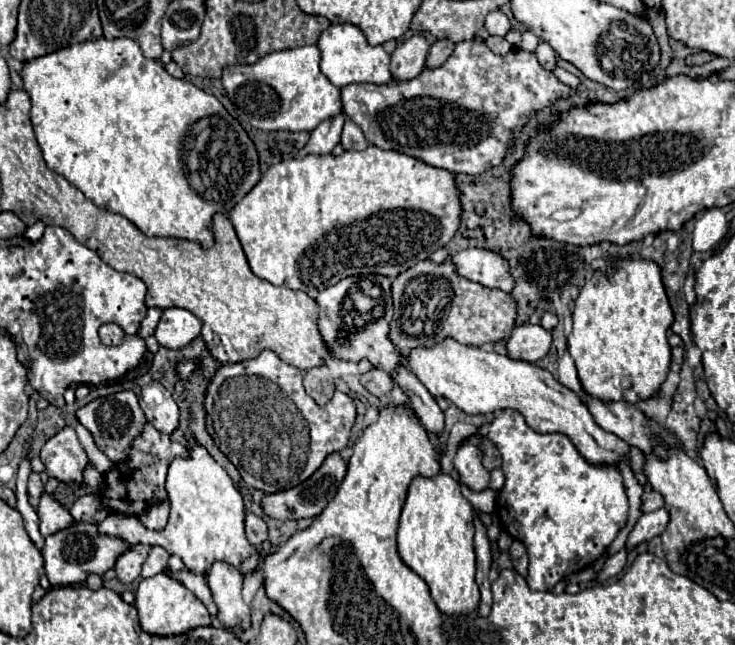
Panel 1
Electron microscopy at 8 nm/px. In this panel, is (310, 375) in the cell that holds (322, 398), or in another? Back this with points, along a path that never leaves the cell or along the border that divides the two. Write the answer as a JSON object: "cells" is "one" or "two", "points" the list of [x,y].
{"cells":"one","points":[[319,387]]}

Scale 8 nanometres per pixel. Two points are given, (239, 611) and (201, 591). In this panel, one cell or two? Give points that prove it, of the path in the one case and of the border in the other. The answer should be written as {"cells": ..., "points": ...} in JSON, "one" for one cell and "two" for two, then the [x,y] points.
{"cells":"two","points":[[206,575],[209,590],[211,591],[215,604],[217,605],[216,616]]}

